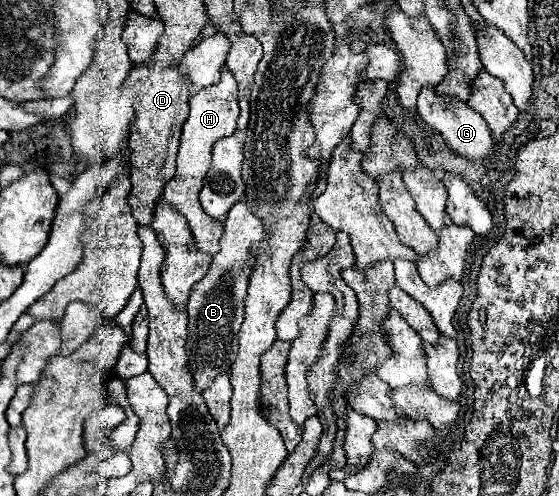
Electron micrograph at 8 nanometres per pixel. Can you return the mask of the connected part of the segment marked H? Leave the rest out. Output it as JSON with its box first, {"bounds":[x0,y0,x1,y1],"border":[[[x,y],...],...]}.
{"bounds":[161,70,239,254],"border":[[[223,70],[219,84],[199,90],[189,100],[189,116],[183,124],[181,144],[179,144],[179,154],[177,154],[177,172],[175,172],[173,180],[169,180],[165,184],[165,190],[161,196],[175,212],[179,212],[187,220],[189,230],[195,240],[195,248],[203,254],[219,252],[219,238],[223,236],[223,222],[209,220],[209,216],[203,212],[203,208],[199,204],[199,192],[201,192],[205,174],[211,166],[215,142],[231,136],[237,130],[237,124],[235,124],[237,118],[239,118],[237,82],[229,70]]]}

